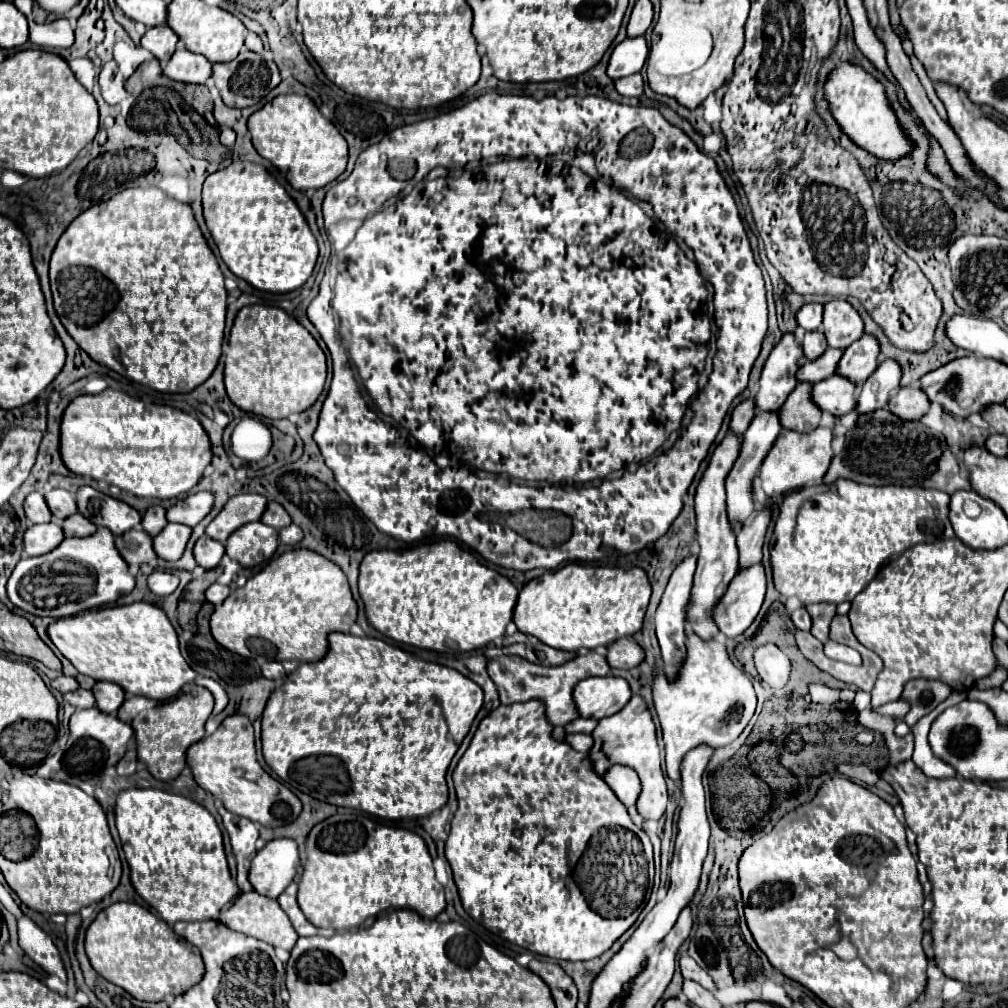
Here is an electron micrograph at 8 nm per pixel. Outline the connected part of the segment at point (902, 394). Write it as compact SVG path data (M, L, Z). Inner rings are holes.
M900 387L888 401L888 409L896 411L902 419L918 419L930 407L926 393L920 387Z

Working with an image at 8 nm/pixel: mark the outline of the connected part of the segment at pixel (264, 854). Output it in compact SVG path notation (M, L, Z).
M292 839L268 841L252 859L248 881L260 895L276 899L292 883L298 859L298 847Z

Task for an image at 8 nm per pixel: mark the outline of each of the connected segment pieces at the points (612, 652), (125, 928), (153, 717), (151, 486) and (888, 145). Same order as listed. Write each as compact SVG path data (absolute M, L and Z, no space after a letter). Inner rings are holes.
M622 637L610 643L606 653L610 667L614 669L632 669L642 661L642 657L644 657L644 651L640 649L640 645L636 645L636 641L628 637Z
M130 901L112 903L102 909L86 931L84 947L92 967L96 967L104 979L124 987L140 1001L162 1001L166 995L180 995L204 975L200 951L178 937L154 913Z
M188 683L182 687L178 697L166 703L156 703L146 697L126 697L118 709L118 719L132 725L138 745L138 759L146 763L148 771L160 781L172 781L170 777L178 777L186 765L184 749L204 737L204 723L210 717L212 707L212 693L196 683Z
M106 389L96 395L78 395L64 409L60 457L74 475L102 479L136 497L174 499L198 483L204 467L210 465L212 451L204 427L192 415Z
M842 63L836 71L832 71L826 81L826 99L830 101L832 115L840 123L842 131L848 133L858 147L870 151L872 155L880 155L880 159L898 159L912 149L912 143L904 137L904 131L894 117L894 111L888 107L884 87L862 67Z

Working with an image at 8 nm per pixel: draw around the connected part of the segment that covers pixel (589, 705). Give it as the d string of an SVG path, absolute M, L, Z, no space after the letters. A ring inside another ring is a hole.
M588 677L574 687L574 703L580 717L604 719L618 713L632 697L620 677Z

